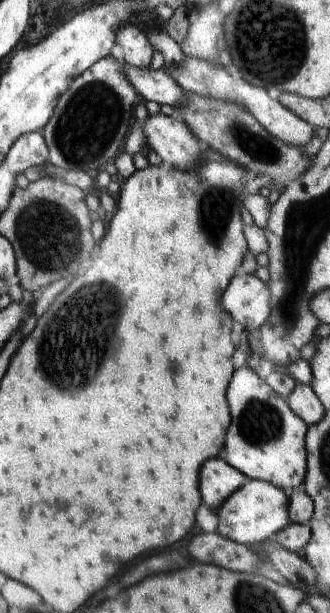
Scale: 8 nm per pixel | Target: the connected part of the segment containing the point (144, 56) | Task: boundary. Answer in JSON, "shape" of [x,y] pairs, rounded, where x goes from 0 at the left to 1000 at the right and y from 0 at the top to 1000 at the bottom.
{"shape":[[[391,36],[376,41],[358,51],[352,70],[370,80],[367,98],[385,108],[427,116],[455,111],[470,80],[421,39],[406,42]]]}

